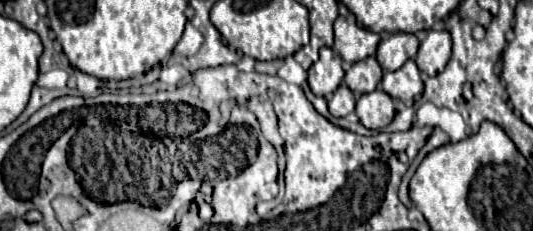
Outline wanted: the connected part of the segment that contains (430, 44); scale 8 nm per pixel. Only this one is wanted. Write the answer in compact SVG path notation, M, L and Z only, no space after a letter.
M429 30L427 38L421 42L419 52L415 56L419 70L429 74L429 76L435 76L435 74L443 72L449 58L451 58L451 36L449 36L449 32L447 30L441 30L441 32Z

